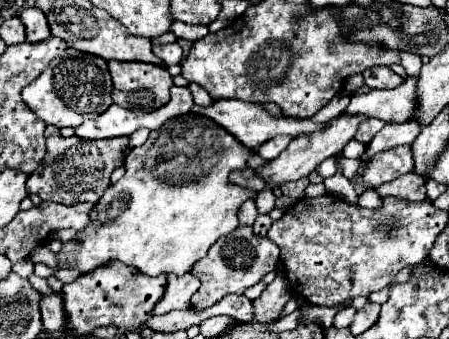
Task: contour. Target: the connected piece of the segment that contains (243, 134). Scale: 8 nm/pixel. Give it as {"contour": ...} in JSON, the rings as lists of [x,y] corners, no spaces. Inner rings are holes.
{"contour":[[[214,101],[214,105],[210,107],[198,107],[194,105],[192,109],[194,113],[202,113],[206,117],[210,117],[212,121],[216,121],[218,125],[222,125],[228,133],[232,133],[242,145],[246,145],[248,149],[256,149],[258,145],[262,145],[264,141],[276,137],[276,135],[290,135],[290,137],[298,137],[298,135],[306,135],[306,133],[314,133],[314,131],[322,131],[328,127],[328,123],[314,123],[312,119],[298,119],[298,117],[276,117],[272,113],[268,113],[260,103],[246,103],[246,101]]]}

